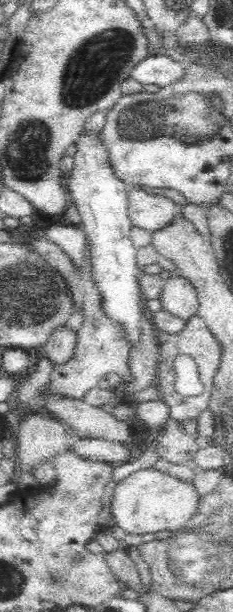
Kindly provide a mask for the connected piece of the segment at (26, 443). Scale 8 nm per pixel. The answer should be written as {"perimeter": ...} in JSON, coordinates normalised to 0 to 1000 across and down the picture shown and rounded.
{"perimeter":[[[155,670],[116,683],[86,688],[82,694],[82,740],[73,747],[90,748],[90,758],[107,770],[124,771],[146,757],[185,752],[227,750],[236,742],[279,740],[300,730],[300,703],[249,691],[215,680]]]}

